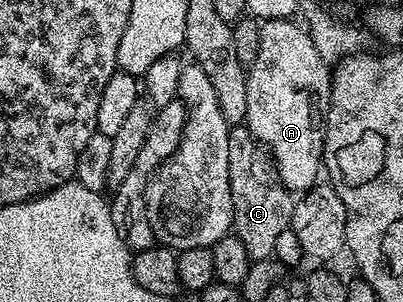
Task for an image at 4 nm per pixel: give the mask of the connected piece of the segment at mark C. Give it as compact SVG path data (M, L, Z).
M231 126L228 137L228 173L234 206L232 231L240 241L244 241L244 249L248 249L248 257L252 261L273 256L280 233L290 227L295 204L291 192L278 180L274 160L267 155L266 148L254 138L254 134L246 126Z

